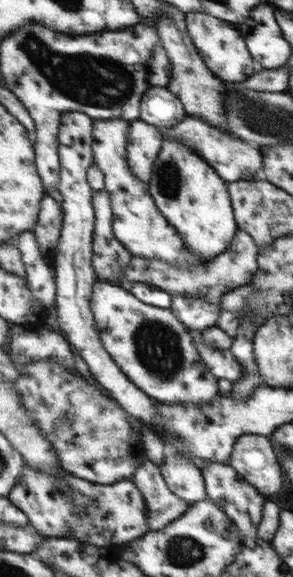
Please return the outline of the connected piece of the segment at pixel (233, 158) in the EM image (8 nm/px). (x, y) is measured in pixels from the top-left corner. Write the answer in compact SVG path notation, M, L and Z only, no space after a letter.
M187 116L178 124L161 129L160 133L163 135L163 140L164 136L170 136L174 137L176 141L182 141L183 144L190 145L228 182L244 180L248 175L253 180L263 179L263 155L260 148L248 144L246 141L232 135L232 133L219 130L219 128L208 124L207 121L199 117Z

